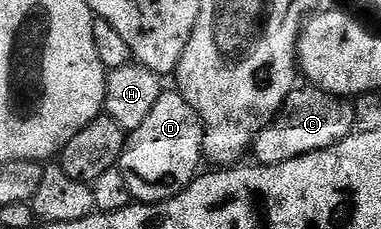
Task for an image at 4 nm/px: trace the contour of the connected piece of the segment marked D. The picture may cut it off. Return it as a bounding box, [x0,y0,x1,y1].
[118,91,203,203]

